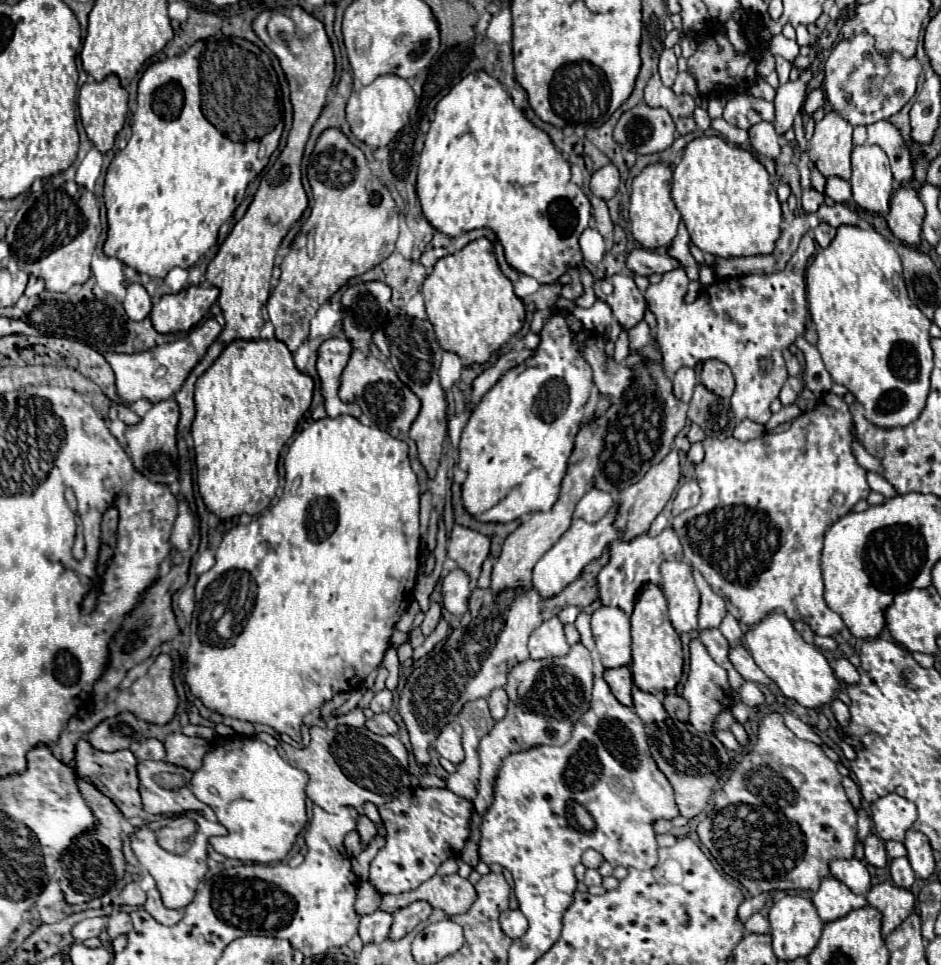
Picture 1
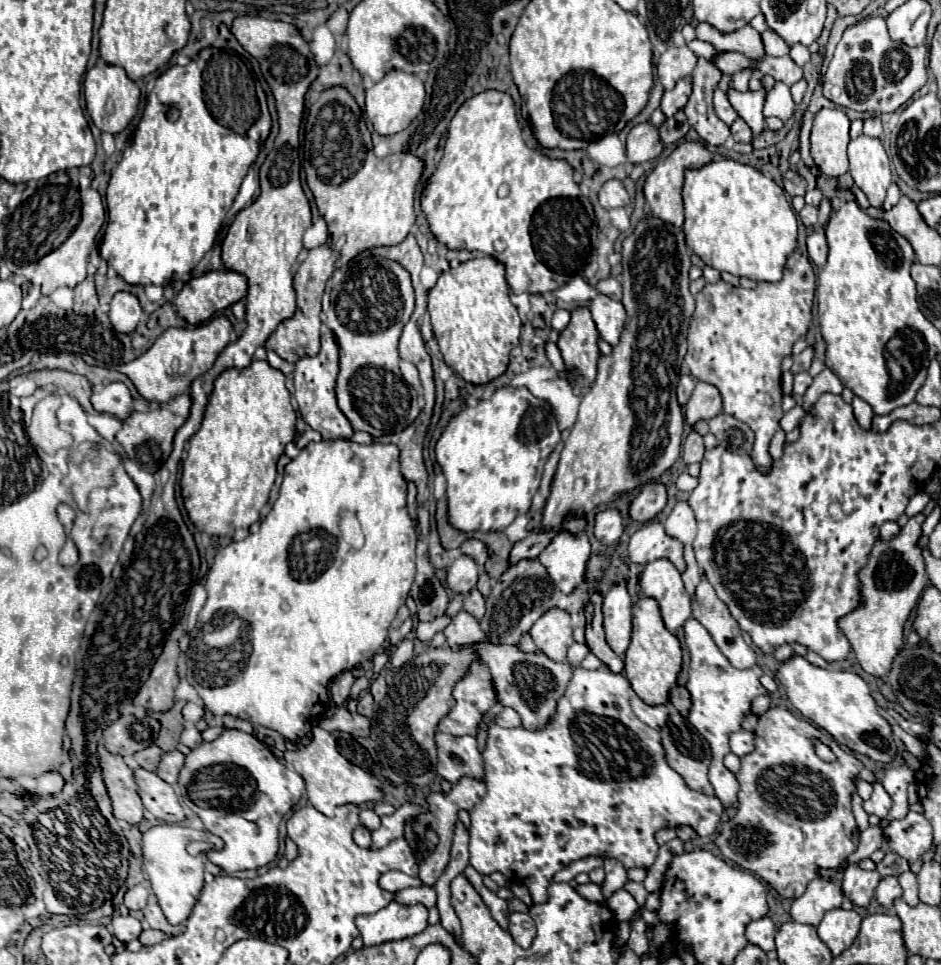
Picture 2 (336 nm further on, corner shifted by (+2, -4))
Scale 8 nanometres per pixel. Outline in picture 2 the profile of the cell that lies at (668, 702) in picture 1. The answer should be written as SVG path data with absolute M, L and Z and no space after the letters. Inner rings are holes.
M673 686L671 692L669 692L669 702L679 710L681 716L687 716L687 714L689 714L691 700L689 700L687 688L683 688L683 686Z

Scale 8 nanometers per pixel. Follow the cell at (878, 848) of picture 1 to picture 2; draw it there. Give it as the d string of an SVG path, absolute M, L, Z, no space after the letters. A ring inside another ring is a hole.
M895 876L881 878L881 882L877 884L877 890L875 890L875 898L879 900L879 904L883 904L885 908L891 908L893 898L899 898L899 896L901 896L901 886L899 886L897 878Z

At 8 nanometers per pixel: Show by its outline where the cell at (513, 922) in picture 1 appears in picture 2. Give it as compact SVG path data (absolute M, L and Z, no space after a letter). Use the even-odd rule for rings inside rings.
M513 912L509 916L509 934L521 948L529 948L531 940L535 938L535 922L529 914Z

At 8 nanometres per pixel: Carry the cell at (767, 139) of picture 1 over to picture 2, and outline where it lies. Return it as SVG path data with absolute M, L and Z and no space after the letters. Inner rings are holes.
M737 118L737 120L731 124L731 134L733 134L735 142L751 142L751 140L753 140L751 128L749 128L747 122L741 120L741 118Z

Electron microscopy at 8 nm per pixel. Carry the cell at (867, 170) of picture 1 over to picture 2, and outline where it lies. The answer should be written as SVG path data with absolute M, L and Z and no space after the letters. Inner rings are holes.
M859 136L849 142L849 172L855 184L865 192L871 206L881 206L885 200L885 192L891 184L891 168L889 158L885 154L883 144L877 138Z

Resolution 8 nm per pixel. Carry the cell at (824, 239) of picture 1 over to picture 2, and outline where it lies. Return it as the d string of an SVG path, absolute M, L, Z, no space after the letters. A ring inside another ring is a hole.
M813 230L809 236L807 236L807 252L809 252L809 258L811 262L821 268L825 266L827 262L827 238L825 238L825 232L821 230Z

